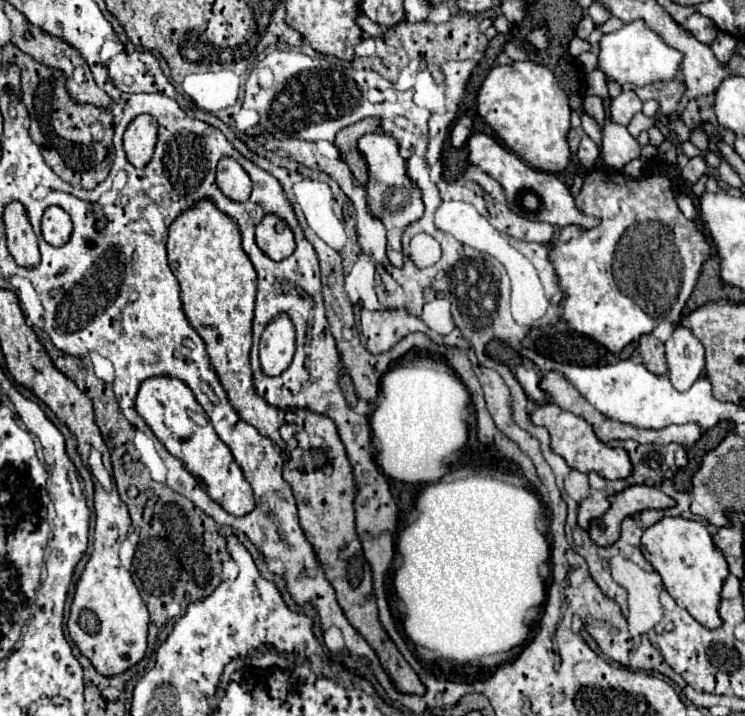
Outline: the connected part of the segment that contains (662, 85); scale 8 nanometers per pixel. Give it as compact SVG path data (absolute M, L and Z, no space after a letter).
M674 78L672 82L656 82L656 84L648 84L648 86L642 86L642 88L634 88L630 84L624 84L622 90L636 90L638 96L642 100L658 100L660 102L660 112L662 114L670 114L676 110L678 102L682 100L684 92L686 92L686 86L680 82L680 78Z

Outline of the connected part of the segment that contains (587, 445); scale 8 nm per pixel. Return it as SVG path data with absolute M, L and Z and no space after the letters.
M544 404L538 406L532 414L530 414L532 422L536 426L544 426L550 432L552 438L552 450L556 454L560 454L570 468L580 470L580 472L598 472L602 478L608 480L620 480L620 478L628 478L632 474L632 464L630 464L630 456L626 454L624 448L608 448L604 442L598 440L598 436L594 434L592 426L566 410L560 410L556 404Z

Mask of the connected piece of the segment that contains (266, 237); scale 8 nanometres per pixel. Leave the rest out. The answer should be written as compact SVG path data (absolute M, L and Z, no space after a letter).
M266 214L262 218L262 222L258 224L256 244L272 260L284 260L296 248L294 232L290 230L290 226L282 218L278 218L274 214Z

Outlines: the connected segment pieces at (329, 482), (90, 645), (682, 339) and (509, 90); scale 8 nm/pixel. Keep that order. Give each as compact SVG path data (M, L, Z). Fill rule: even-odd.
M306 410L304 414L304 426L300 432L294 434L298 440L298 448L288 454L284 462L284 480L292 486L294 498L298 502L298 514L300 514L300 526L306 532L306 538L314 546L318 560L324 566L326 578L336 590L338 604L342 606L348 622L366 638L366 642L376 650L382 666L388 670L390 678L394 680L396 688L406 694L418 694L424 696L426 686L420 682L416 672L410 666L408 672L408 662L402 658L386 630L382 628L378 620L378 608L376 608L376 596L372 588L372 570L368 560L364 558L358 534L356 534L356 524L354 524L354 496L356 496L356 486L354 486L354 474L352 466L346 458L344 444L338 436L338 430L326 414L310 412ZM332 466L332 474L326 476L324 468Z
M94 479L94 508L96 508L96 528L94 544L88 564L80 580L76 582L74 600L68 616L68 632L76 642L80 652L94 664L94 668L104 676L120 674L144 658L146 652L146 634L148 634L148 610L138 588L134 586L132 574L120 564L118 550L126 540L130 528L130 514L126 504L118 494L106 491ZM82 610L92 610L98 616L98 630L80 628Z
M682 324L666 342L666 358L670 382L680 392L688 390L704 372L704 346Z
M514 62L512 66L494 66L478 92L478 114L494 128L504 144L530 166L544 172L562 172L568 166L568 96L544 64Z

